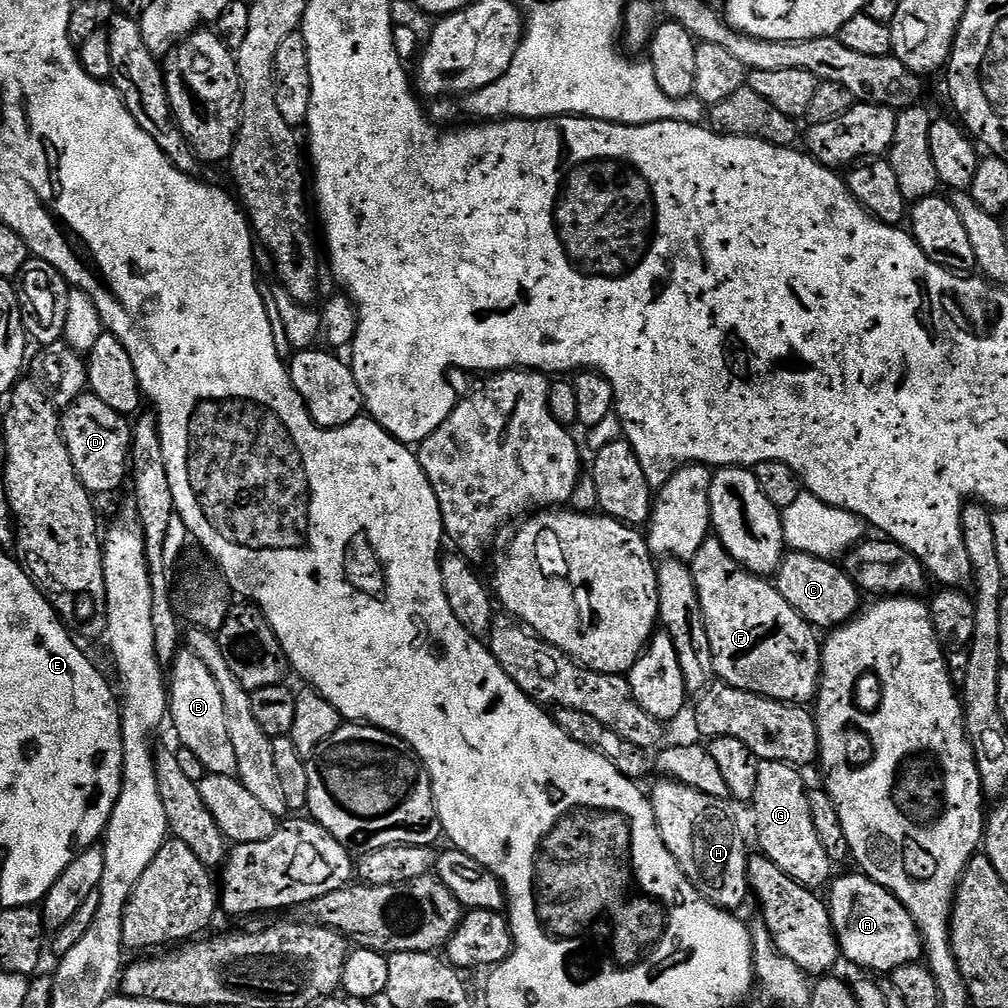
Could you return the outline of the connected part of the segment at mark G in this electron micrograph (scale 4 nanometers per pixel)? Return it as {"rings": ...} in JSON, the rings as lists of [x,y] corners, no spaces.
{"rings":[[[761,760],[758,770],[758,786],[756,787],[756,836],[760,839],[759,851],[768,857],[778,870],[785,872],[794,882],[801,884],[803,888],[820,890],[833,879],[833,862],[823,849],[815,829],[814,818],[811,816],[811,802],[809,789],[804,789],[804,780],[799,776],[797,769],[790,764],[783,764],[777,760]]]}

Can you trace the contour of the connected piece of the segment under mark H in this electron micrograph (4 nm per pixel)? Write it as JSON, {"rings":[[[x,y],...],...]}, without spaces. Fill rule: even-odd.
{"rings":[[[667,778],[650,788],[650,799],[658,834],[666,842],[666,850],[674,854],[686,878],[715,908],[740,910],[744,899],[749,899],[748,858],[750,849],[744,845],[744,836],[732,817],[728,800],[719,800],[702,794],[677,780]]]}

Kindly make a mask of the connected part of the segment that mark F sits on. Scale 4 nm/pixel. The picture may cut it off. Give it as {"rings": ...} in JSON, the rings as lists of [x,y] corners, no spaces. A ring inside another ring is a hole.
{"rings":[[[715,538],[706,539],[702,546],[698,546],[698,554],[694,554],[690,567],[694,574],[694,586],[698,586],[698,602],[702,602],[706,634],[710,634],[716,680],[738,690],[780,700],[784,704],[804,706],[815,701],[816,692],[820,688],[821,637],[816,637],[819,636],[817,629],[807,624],[798,610],[794,610],[794,606],[782,598],[775,583],[746,571],[724,549],[722,542]]]}

